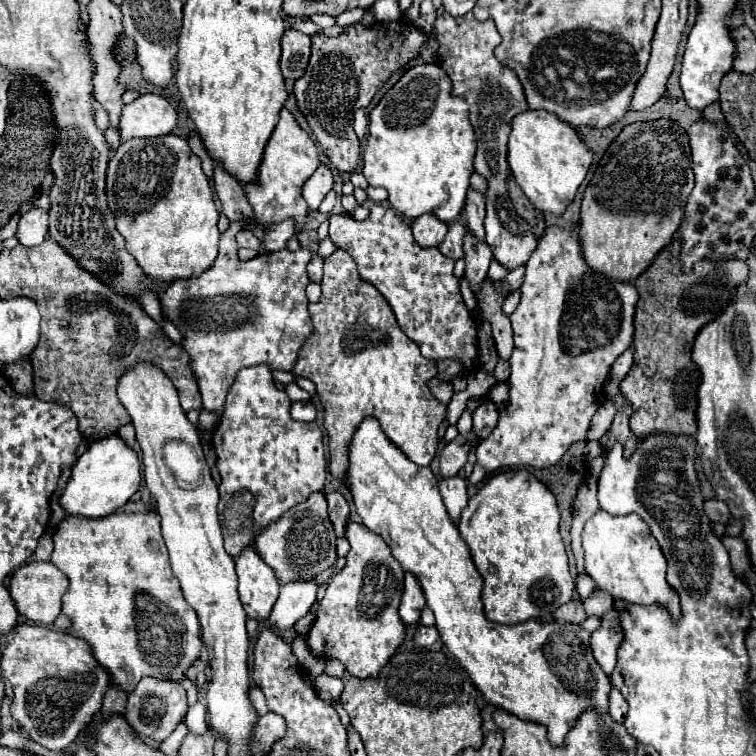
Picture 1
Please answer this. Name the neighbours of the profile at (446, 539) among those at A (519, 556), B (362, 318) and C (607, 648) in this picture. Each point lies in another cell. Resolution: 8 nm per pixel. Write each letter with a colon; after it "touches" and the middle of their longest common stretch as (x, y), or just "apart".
A: touches (482, 588)
B: touches (386, 437)
C: touches (595, 658)

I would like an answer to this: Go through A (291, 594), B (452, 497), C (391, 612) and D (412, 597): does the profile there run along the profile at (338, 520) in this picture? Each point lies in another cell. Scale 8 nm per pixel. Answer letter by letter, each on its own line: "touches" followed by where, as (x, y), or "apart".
A: apart
B: apart
C: touches (345, 526)
D: apart

